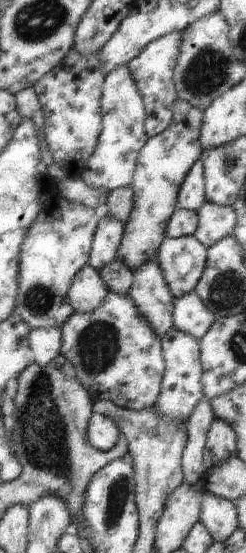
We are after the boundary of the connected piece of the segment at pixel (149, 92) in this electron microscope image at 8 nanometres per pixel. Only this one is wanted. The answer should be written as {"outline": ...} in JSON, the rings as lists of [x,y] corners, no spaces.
{"outline":[[[182,31],[161,36],[149,42],[138,53],[138,56],[135,56],[126,65],[146,106],[147,115],[144,116],[144,132],[149,138],[164,132],[172,124],[172,107],[177,99],[173,72],[178,60],[180,44],[182,44]]]}

